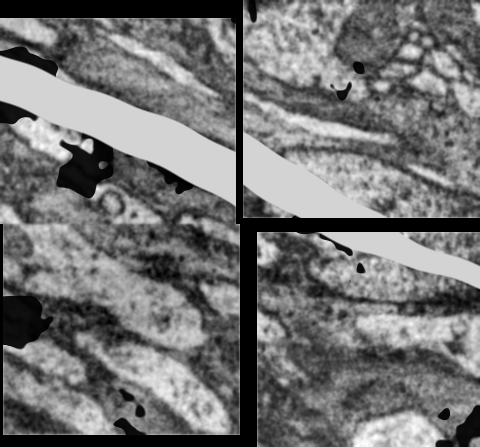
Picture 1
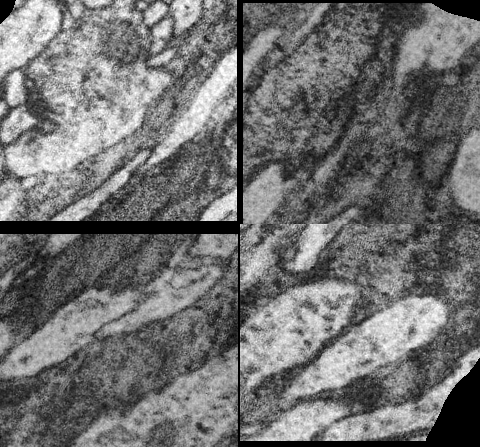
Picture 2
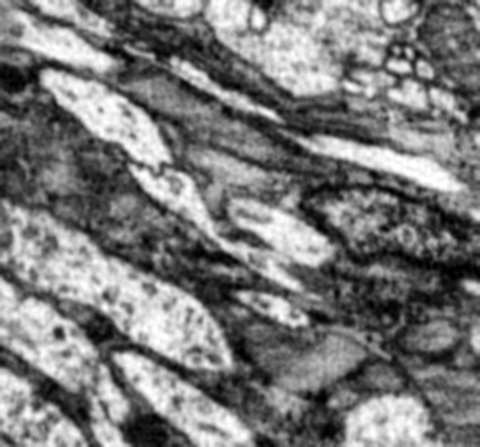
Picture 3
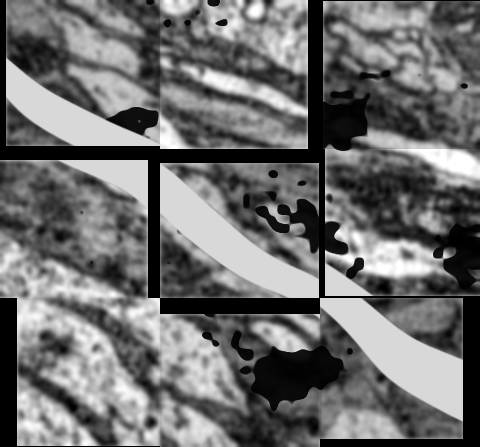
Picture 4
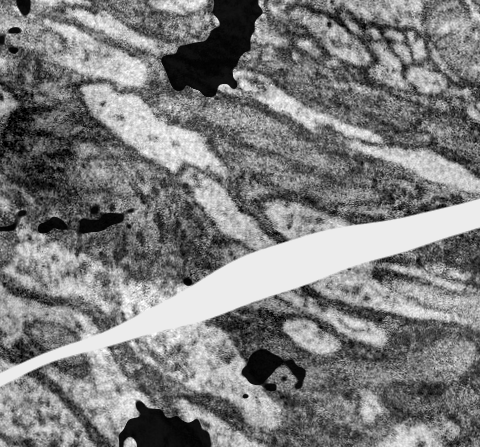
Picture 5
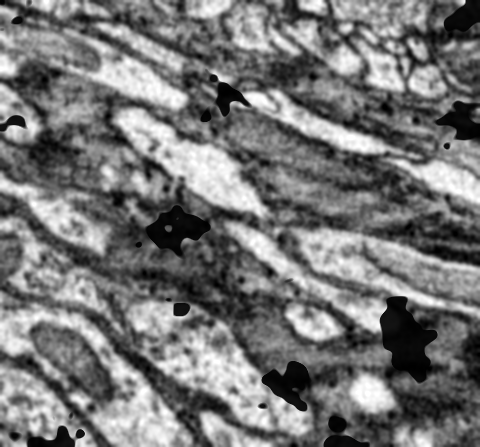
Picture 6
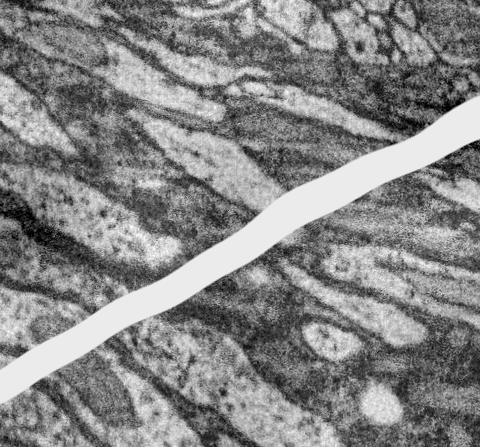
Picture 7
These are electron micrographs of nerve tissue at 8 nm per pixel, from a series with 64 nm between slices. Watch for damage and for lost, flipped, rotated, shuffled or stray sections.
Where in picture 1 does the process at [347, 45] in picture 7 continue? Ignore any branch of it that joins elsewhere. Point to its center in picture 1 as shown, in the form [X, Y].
[425, 81]

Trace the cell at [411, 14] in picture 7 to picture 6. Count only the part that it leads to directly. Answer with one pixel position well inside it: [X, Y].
[418, 47]

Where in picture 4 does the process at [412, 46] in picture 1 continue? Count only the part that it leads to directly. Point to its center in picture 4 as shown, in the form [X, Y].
[409, 49]

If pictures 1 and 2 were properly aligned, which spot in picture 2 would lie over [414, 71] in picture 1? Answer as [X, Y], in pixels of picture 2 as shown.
[177, 16]

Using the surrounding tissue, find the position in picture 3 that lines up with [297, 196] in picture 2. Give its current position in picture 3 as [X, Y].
[289, 262]

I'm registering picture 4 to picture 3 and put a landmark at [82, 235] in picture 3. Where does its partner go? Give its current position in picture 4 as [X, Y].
[66, 250]

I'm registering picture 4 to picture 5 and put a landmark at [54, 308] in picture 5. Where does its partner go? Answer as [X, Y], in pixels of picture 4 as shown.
[69, 313]

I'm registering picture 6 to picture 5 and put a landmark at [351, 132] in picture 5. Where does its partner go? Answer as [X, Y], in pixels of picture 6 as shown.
[355, 142]

